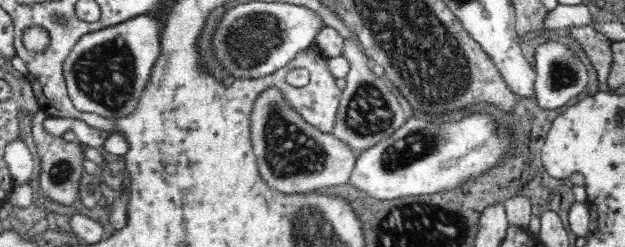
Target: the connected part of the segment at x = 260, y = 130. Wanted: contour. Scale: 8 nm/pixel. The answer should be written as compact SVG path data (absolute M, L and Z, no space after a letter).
M272 86L260 92L253 102L250 139L260 175L270 188L287 196L318 192L347 183L359 154L332 133L321 132L308 124L282 97L282 91Z

